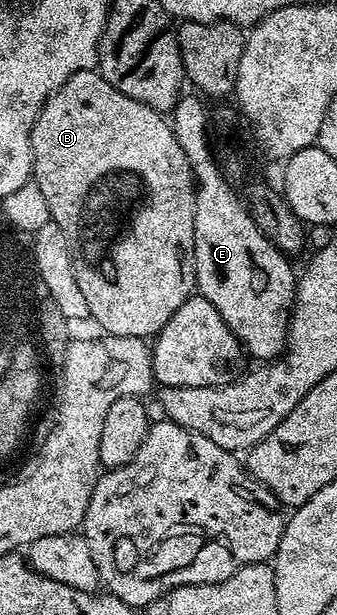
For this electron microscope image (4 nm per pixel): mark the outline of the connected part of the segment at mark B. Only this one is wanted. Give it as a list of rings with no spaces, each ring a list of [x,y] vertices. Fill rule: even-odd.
[[[88,68],[87,70],[79,70],[75,74],[71,74],[71,78],[67,82],[63,82],[63,86],[59,86],[59,90],[55,90],[55,94],[51,94],[47,98],[47,102],[43,106],[43,110],[39,114],[35,126],[31,130],[31,150],[33,151],[33,175],[31,180],[38,184],[40,190],[43,190],[44,197],[47,198],[47,206],[50,208],[50,221],[57,224],[59,230],[63,230],[67,234],[67,242],[69,243],[71,258],[73,259],[73,269],[75,270],[75,280],[79,282],[79,290],[83,290],[83,295],[87,297],[87,306],[91,308],[91,313],[95,314],[95,318],[100,321],[104,329],[110,330],[112,336],[156,337],[161,327],[171,318],[171,314],[175,314],[175,310],[179,310],[179,306],[183,306],[183,302],[187,302],[190,296],[194,295],[195,285],[197,283],[195,270],[193,269],[193,243],[195,242],[195,181],[191,166],[187,162],[187,154],[183,154],[183,146],[179,146],[178,140],[175,139],[172,123],[170,123],[162,113],[158,112],[157,109],[147,106],[135,98],[127,98],[127,94],[115,90],[115,86],[111,86],[111,82],[107,82],[107,78],[103,78],[100,72]]]

